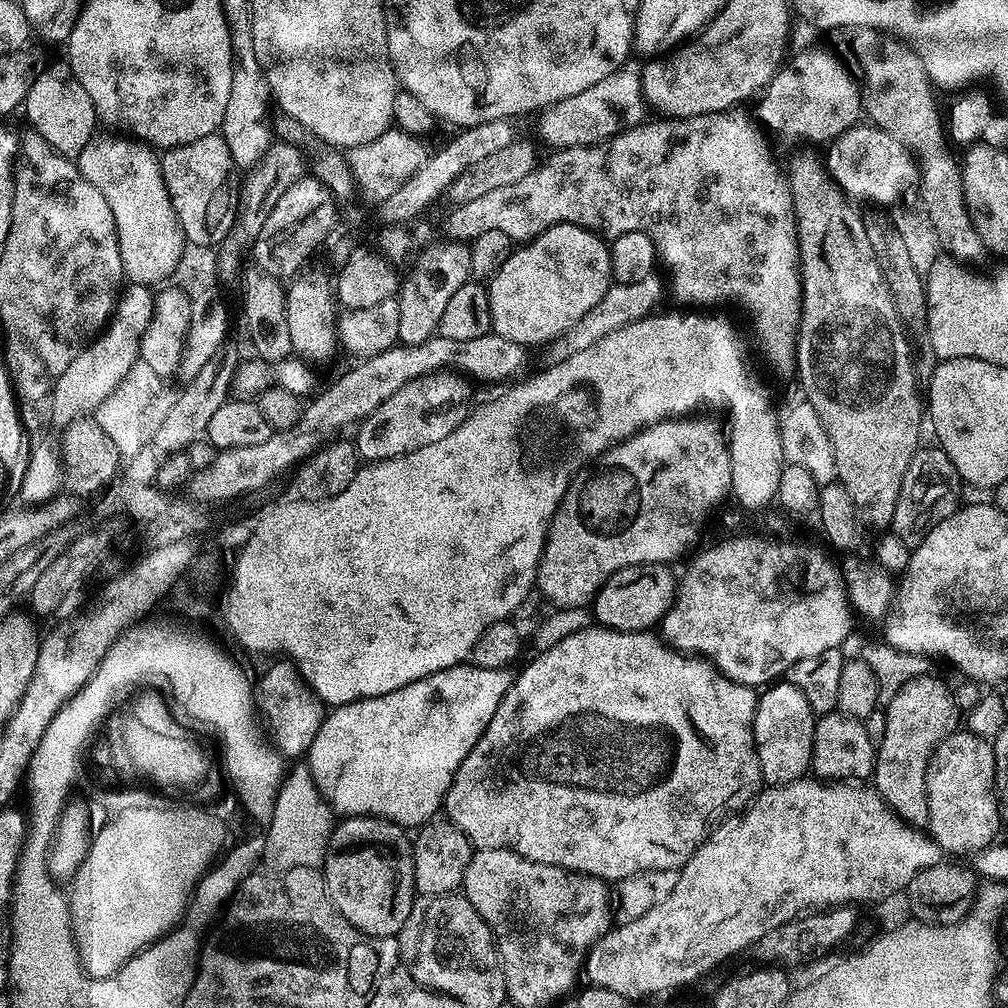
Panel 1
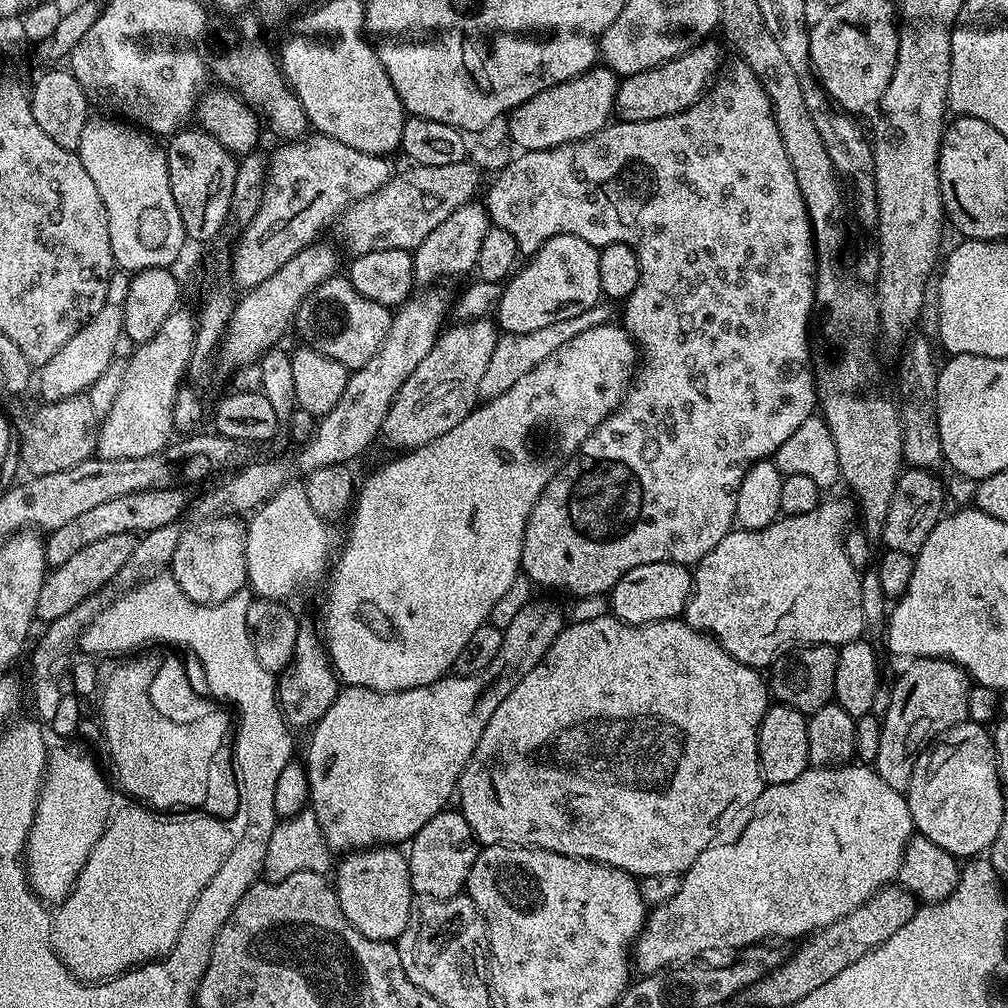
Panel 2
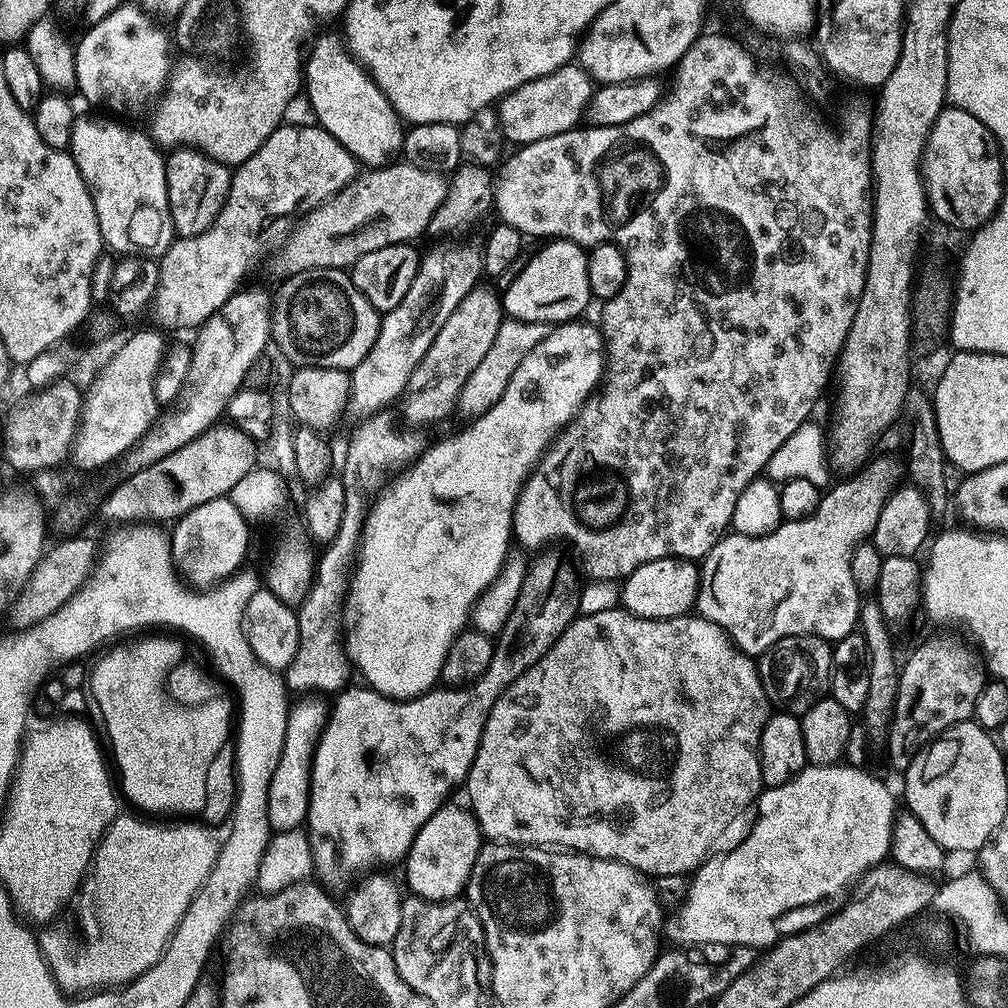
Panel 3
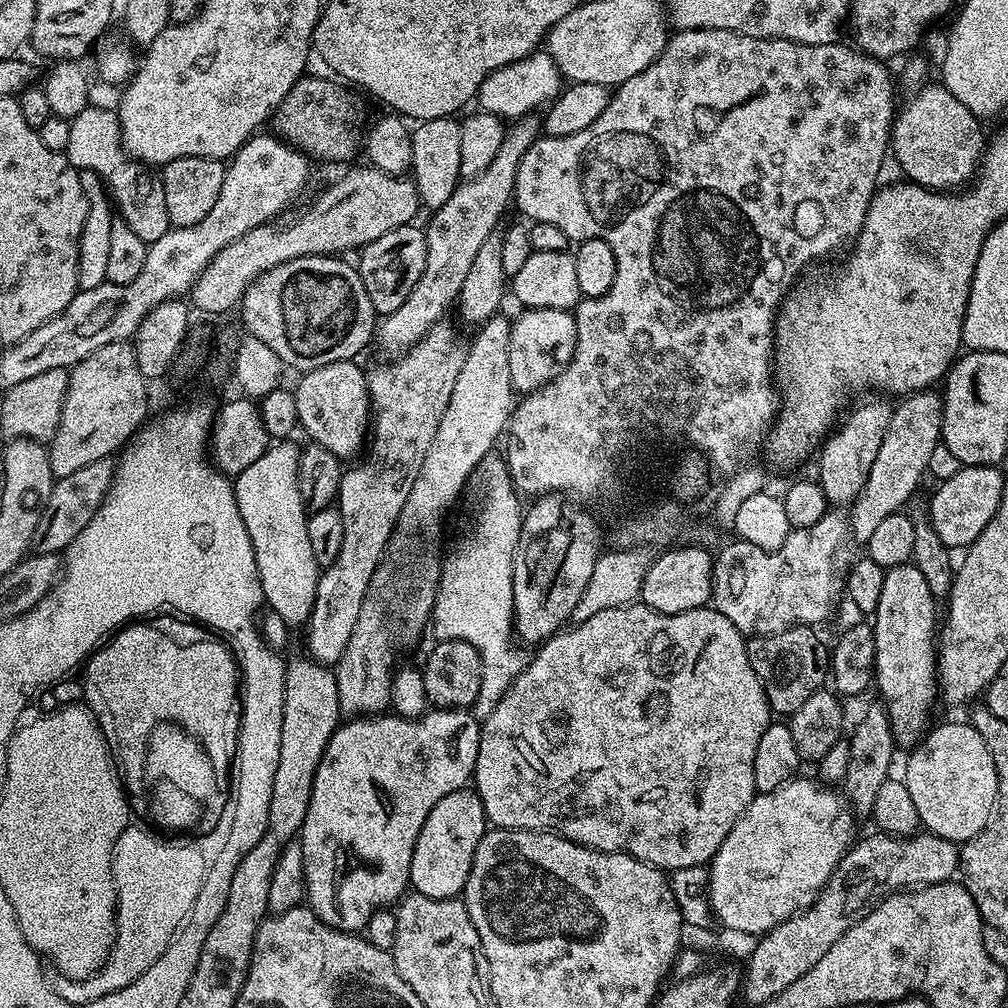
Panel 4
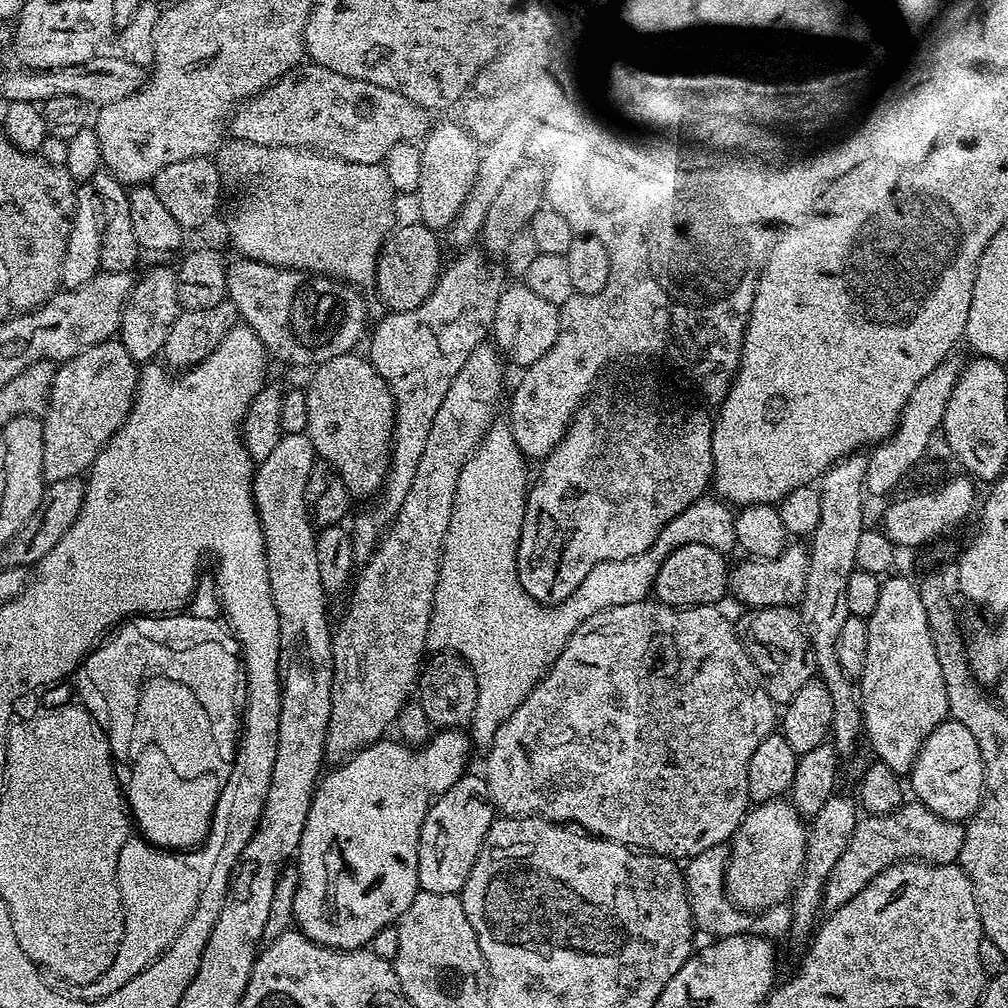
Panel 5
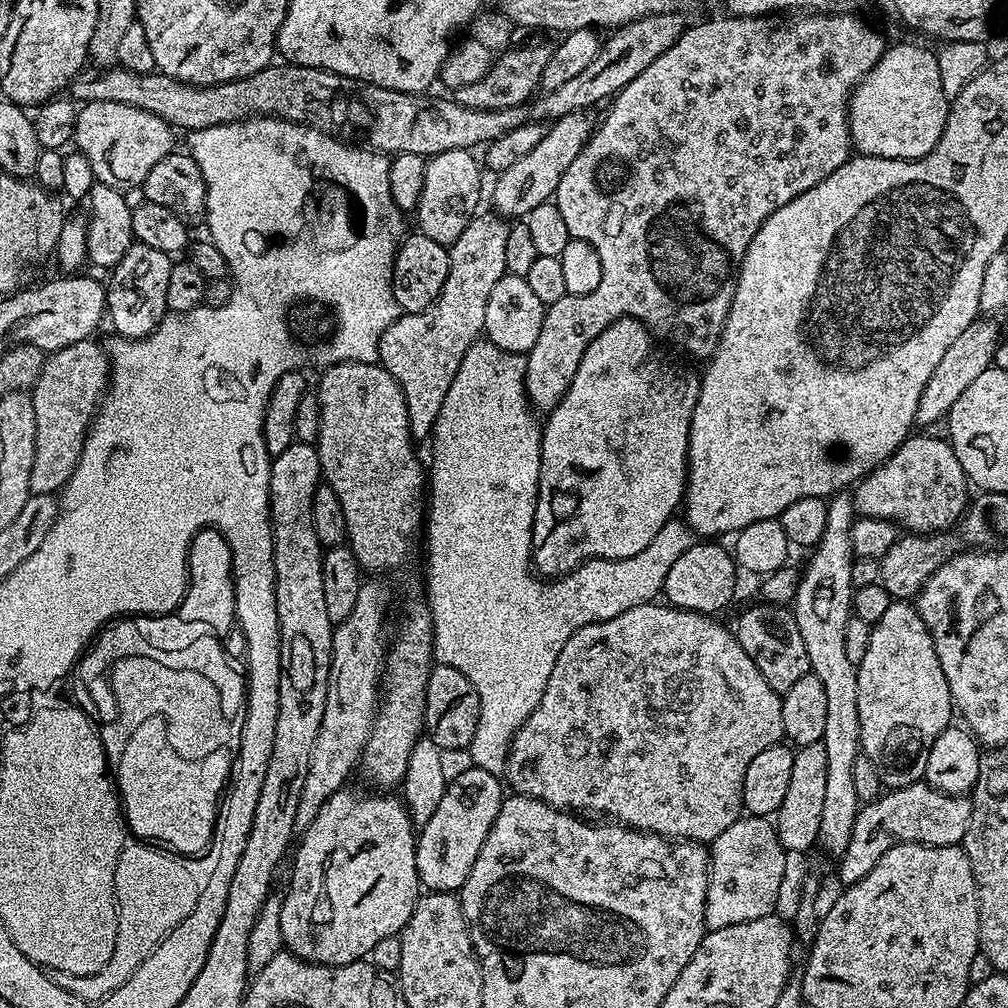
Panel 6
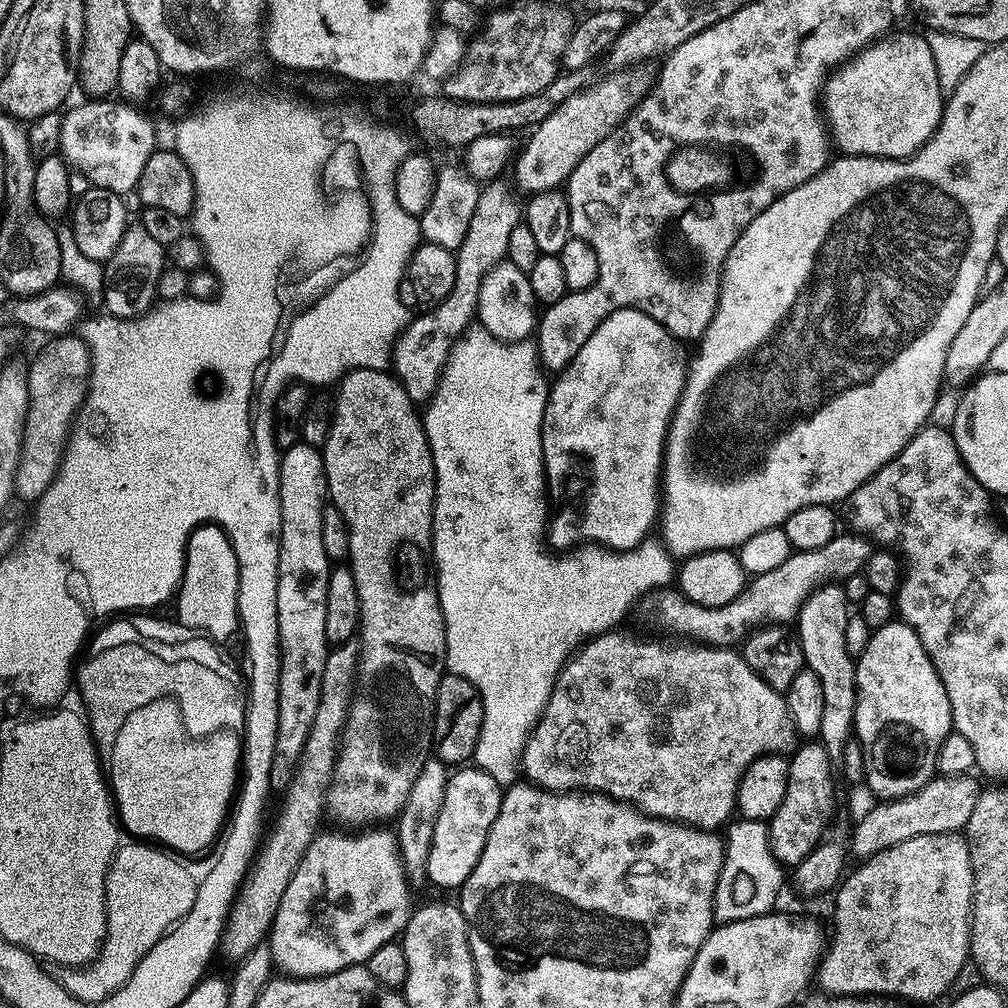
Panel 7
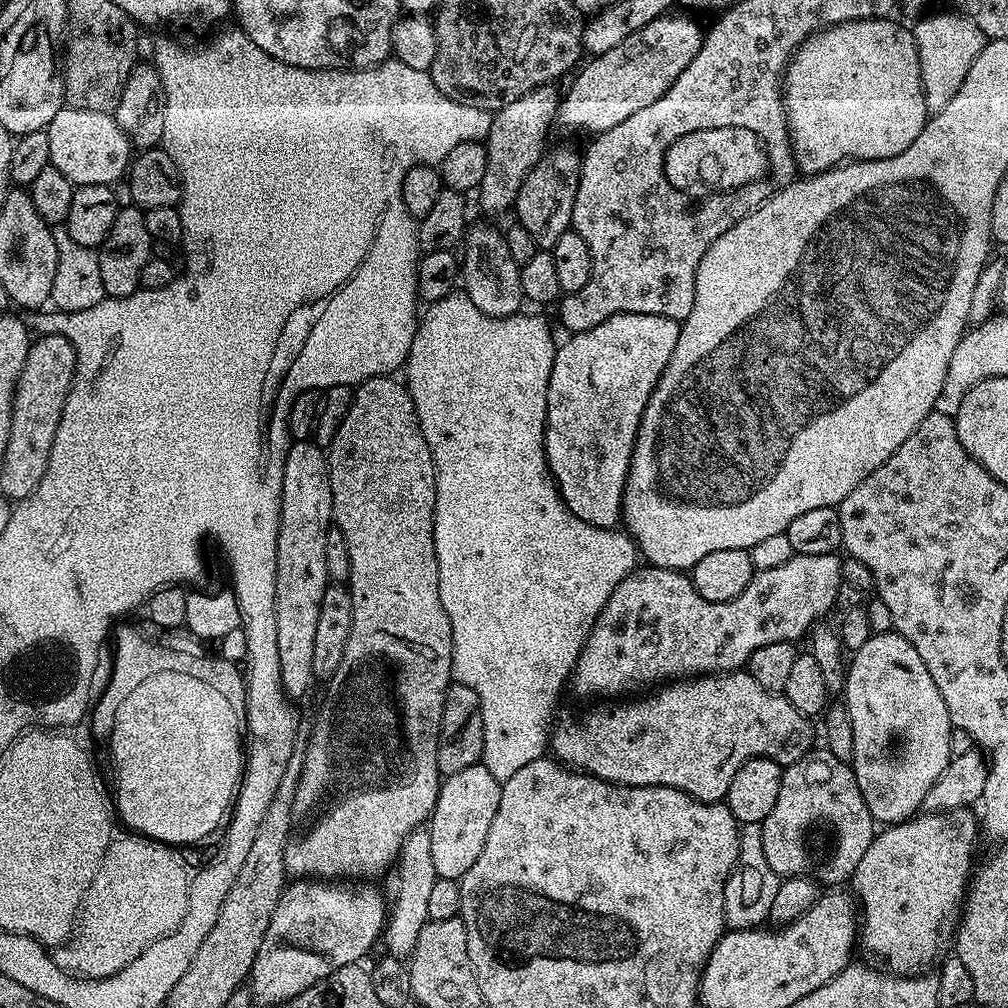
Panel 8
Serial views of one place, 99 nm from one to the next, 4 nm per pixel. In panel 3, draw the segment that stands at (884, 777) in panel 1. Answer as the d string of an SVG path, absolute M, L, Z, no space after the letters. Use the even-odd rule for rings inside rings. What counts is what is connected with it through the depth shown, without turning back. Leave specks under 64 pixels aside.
M932 636L909 654L899 671L900 685L886 745L893 766L903 770L921 748L931 744L950 726L973 719L976 699L986 683L986 668L976 648L967 648L952 636Z

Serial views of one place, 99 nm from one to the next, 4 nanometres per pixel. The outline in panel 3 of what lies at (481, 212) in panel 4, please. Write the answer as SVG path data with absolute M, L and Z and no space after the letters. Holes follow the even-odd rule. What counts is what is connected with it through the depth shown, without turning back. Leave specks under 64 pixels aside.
M436 246L421 257L418 274L410 284L410 290L406 290L406 298L402 298L402 302L398 302L394 310L383 313L380 333L374 346L370 346L366 358L362 358L362 362L358 362L358 366L351 369L352 393L348 396L347 407L349 413L353 412L356 418L367 418L387 409L392 406L388 404L395 400L397 403L403 397L408 391L408 383L418 362L422 362L426 350L430 350L434 338L438 338L438 330L442 330L446 318L454 314L454 306L458 306L458 302L462 302L462 298L466 298L466 294L470 294L470 290L477 287L478 278L482 276L481 266L479 249L472 246Z

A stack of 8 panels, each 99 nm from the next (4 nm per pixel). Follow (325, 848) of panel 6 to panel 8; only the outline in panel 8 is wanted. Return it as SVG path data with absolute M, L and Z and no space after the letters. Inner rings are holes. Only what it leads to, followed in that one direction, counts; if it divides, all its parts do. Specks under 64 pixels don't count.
M296 878L285 887L283 892L281 892L280 897L278 898L278 906L274 910L274 918L270 918L270 926L266 926L266 938L262 938L262 946L258 950L256 961L252 967L250 991L253 1001L255 1001L257 1005L283 1005L284 1001L294 999L294 997L298 994L302 994L310 986L314 986L318 981L325 980L330 974L334 974L342 966L363 961L363 956L366 955L375 944L378 944L386 923L386 900L384 904L383 898L372 888L360 888L355 892L352 888L339 888L336 884L339 883L329 882L324 878Z

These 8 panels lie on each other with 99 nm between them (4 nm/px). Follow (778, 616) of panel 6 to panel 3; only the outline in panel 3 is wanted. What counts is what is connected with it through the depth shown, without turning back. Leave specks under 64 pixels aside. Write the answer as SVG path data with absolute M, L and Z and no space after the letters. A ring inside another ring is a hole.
M787 636L766 649L758 657L758 667L762 690L766 690L769 705L773 709L789 712L791 716L803 717L804 713L810 710L810 706L825 699L832 683L832 649L833 645L820 636Z

